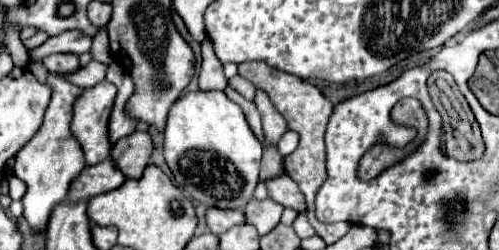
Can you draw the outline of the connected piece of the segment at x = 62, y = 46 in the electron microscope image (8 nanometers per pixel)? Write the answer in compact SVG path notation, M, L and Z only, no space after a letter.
M63 32L61 36L49 38L39 48L29 50L29 58L35 62L41 62L43 58L51 54L83 54L91 50L91 40L87 36L81 36L79 32Z

